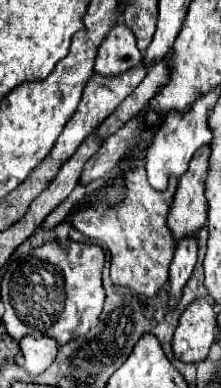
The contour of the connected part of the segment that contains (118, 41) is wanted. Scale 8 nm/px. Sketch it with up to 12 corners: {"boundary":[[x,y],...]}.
{"boundary":[[125,23],[111,27],[95,57],[95,71],[115,77],[141,61]]}

